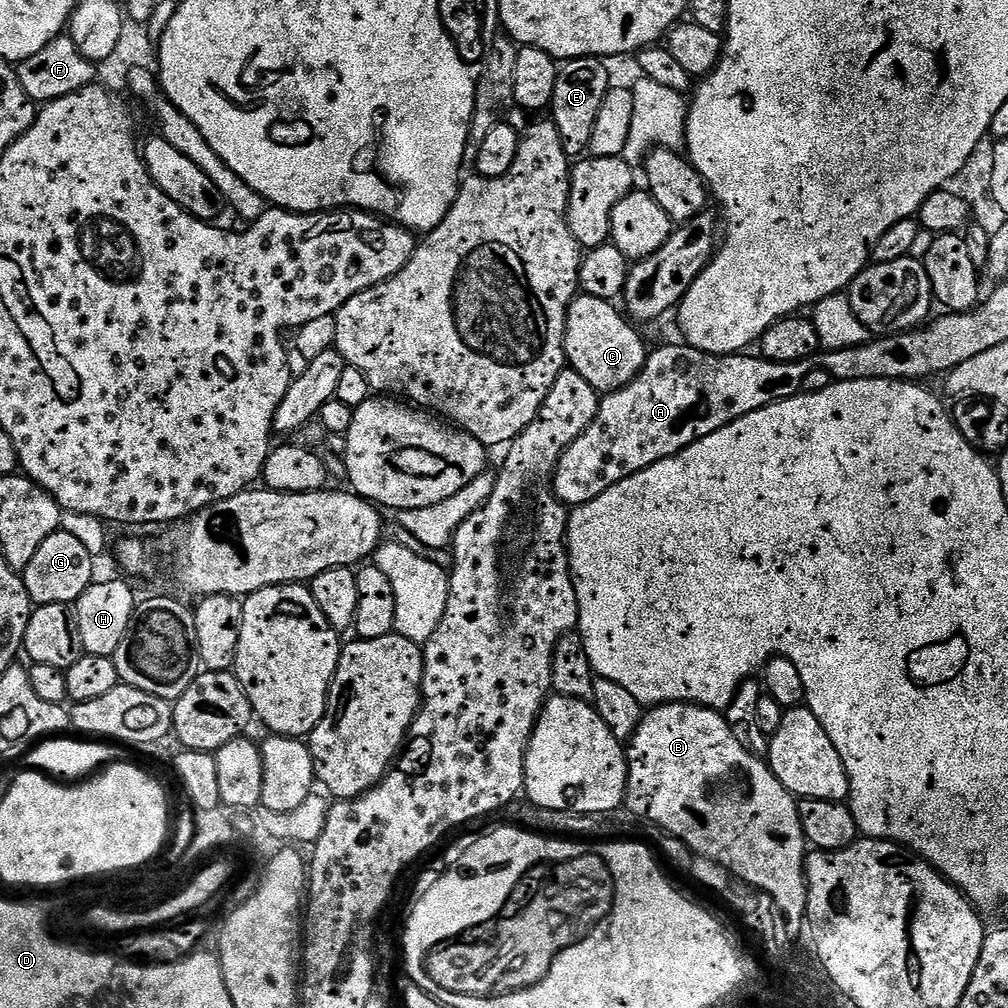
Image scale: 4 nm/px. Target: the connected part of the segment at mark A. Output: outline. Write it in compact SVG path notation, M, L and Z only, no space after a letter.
M687 342L679 343L664 344L656 349L653 347L636 378L619 392L609 392L601 399L594 422L590 422L585 432L564 451L556 467L554 491L565 506L589 504L598 498L598 494L606 494L610 486L654 466L654 462L662 462L686 450L686 446L706 438L706 434L714 434L722 430L722 426L730 426L730 422L754 410L791 396L799 396L802 381L814 367L812 360L783 364L770 362L756 354L715 356L692 348Z

